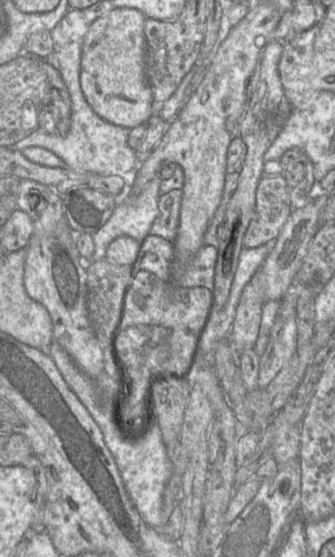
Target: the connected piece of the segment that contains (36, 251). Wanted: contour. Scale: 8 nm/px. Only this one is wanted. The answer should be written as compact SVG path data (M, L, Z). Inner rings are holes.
M19 180L17 208L29 215L34 227L27 245L23 278L25 290L30 298L48 310L54 340L71 356L82 372L89 377L97 377L104 371L103 350L87 316L86 269L80 264L75 234L64 214L62 195L36 181ZM31 195L39 195L39 200L33 200Z

